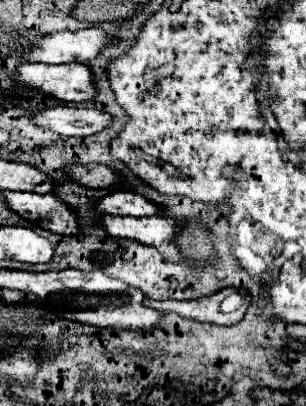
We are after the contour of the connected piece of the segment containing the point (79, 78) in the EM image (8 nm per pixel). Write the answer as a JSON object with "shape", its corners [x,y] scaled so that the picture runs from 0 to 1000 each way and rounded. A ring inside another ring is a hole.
{"shape":[[[85,155],[52,175],[52,200],[144,224],[196,249],[294,249],[314,234],[307,180],[288,160]]]}

